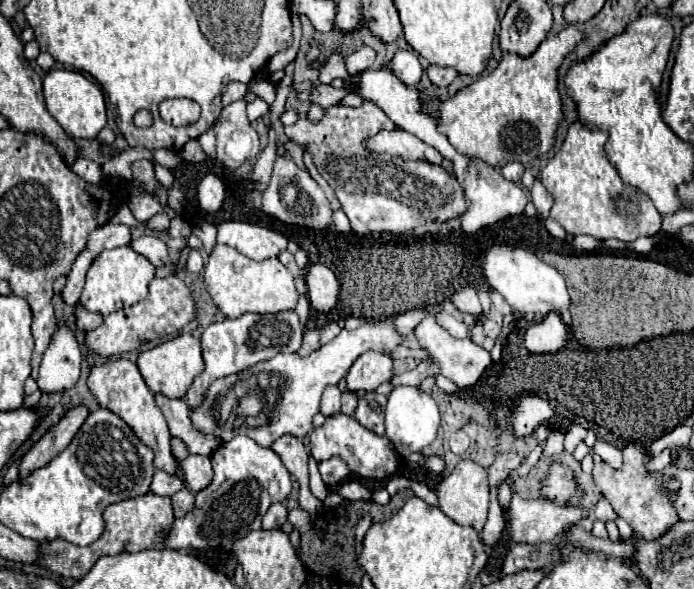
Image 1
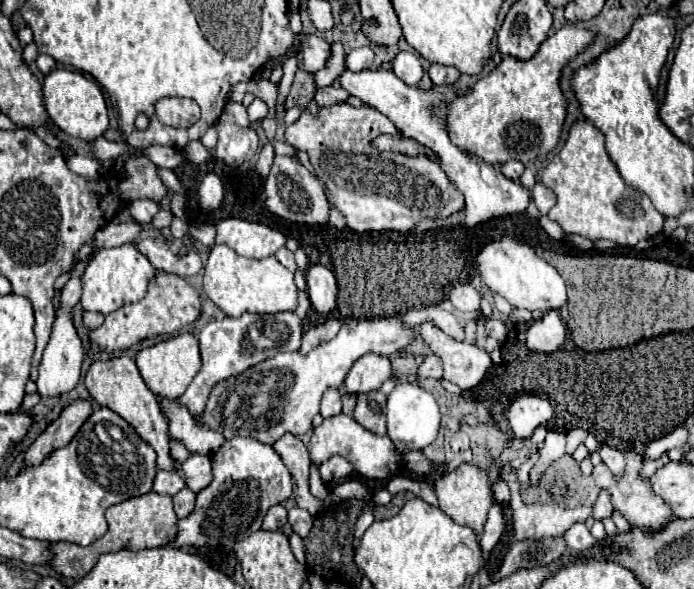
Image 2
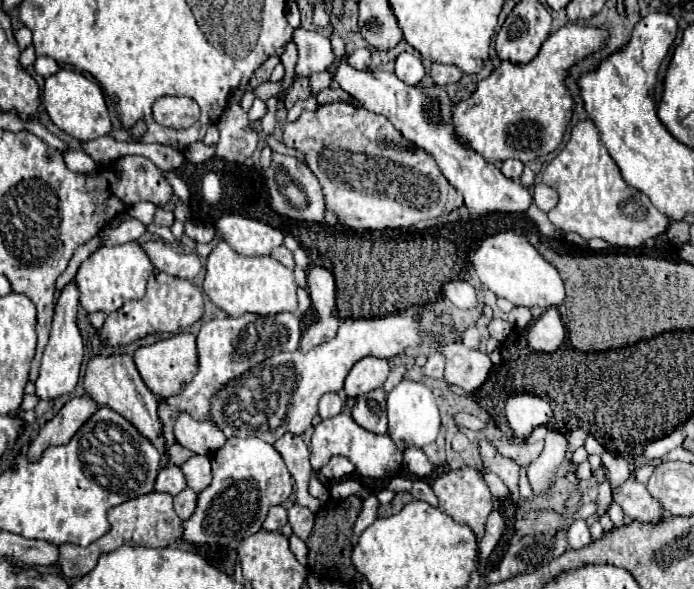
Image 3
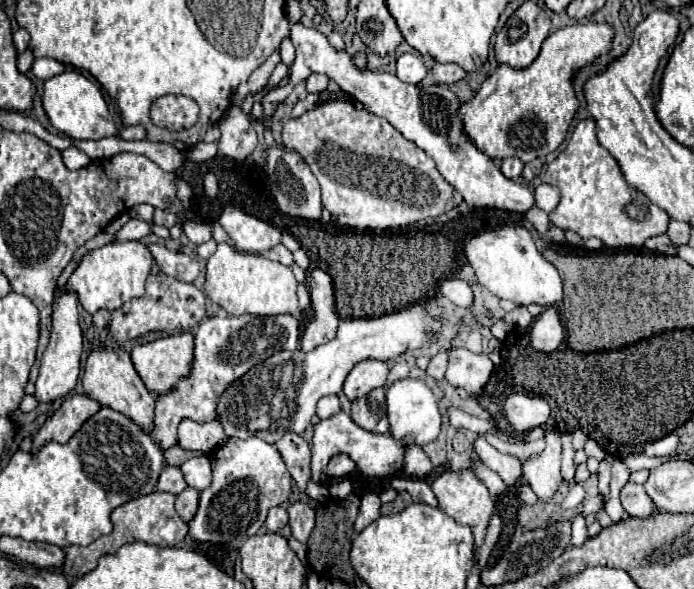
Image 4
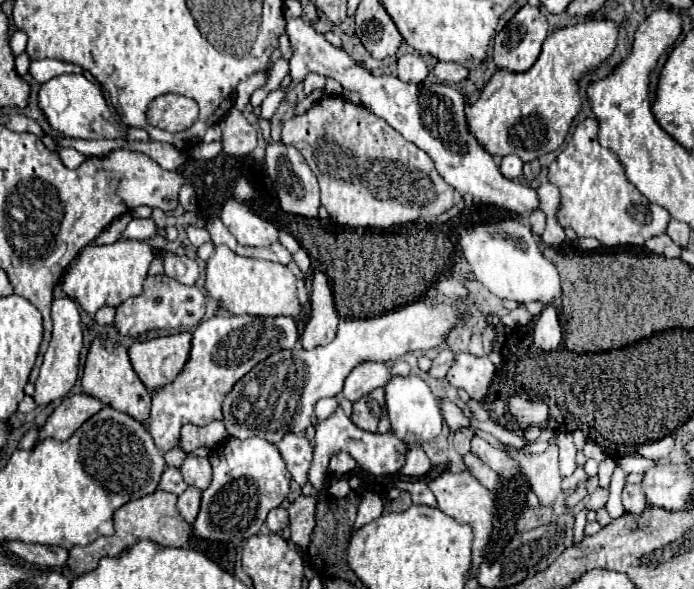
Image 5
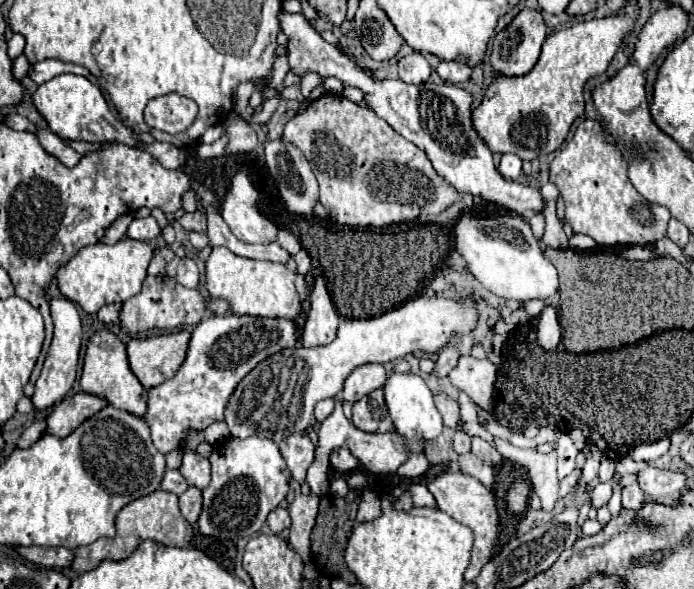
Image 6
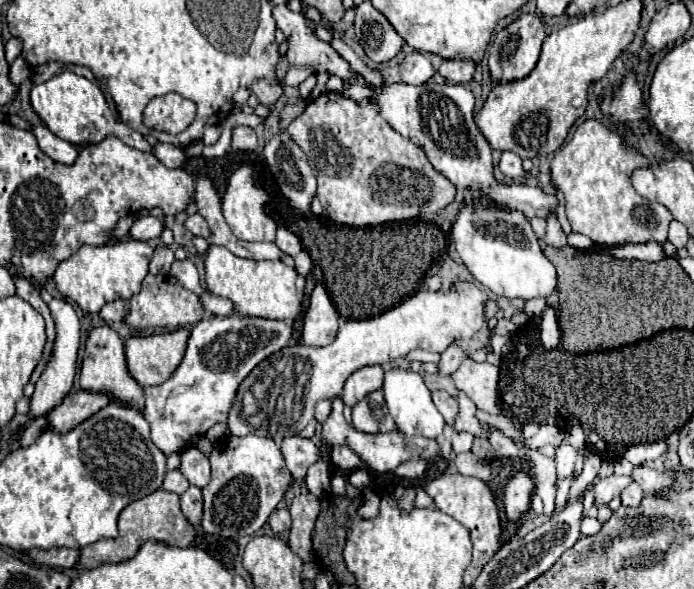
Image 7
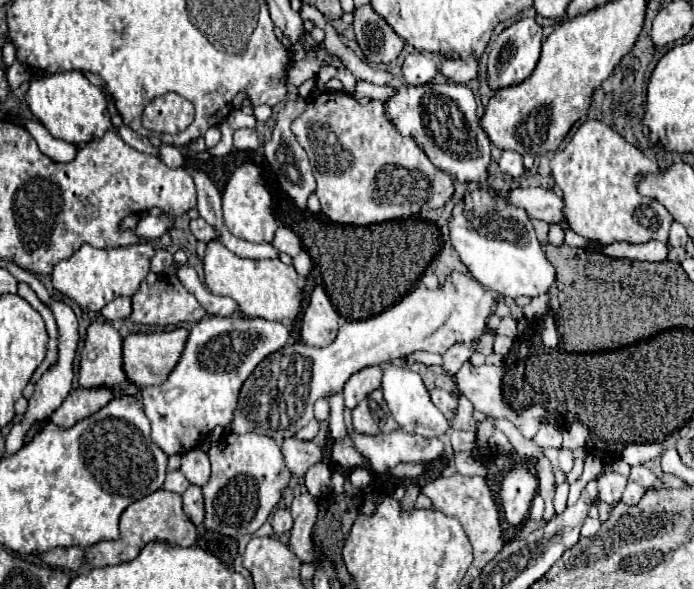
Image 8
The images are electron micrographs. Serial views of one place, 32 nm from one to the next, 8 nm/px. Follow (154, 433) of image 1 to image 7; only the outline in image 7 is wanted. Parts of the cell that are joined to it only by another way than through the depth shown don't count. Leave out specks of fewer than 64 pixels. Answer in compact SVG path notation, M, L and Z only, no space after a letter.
M110 326L92 328L92 332L86 340L86 350L84 350L84 358L82 358L80 386L82 386L82 390L88 390L88 392L104 392L110 396L112 402L116 402L120 406L136 408L138 412L144 410L144 390L136 380L132 380L126 360L124 360L124 342Z

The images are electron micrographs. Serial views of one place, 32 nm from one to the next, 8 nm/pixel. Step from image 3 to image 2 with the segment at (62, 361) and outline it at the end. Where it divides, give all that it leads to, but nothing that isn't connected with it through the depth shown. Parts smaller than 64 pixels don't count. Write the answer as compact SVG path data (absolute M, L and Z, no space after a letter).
M78 260L74 270L72 270L72 276L68 280L68 284L64 286L60 298L62 298L62 306L60 310L56 312L56 322L54 322L54 330L52 330L52 336L50 336L50 342L44 350L44 356L42 356L42 362L40 362L40 376L36 380L38 384L38 392L40 396L58 396L58 394L64 394L64 392L70 392L78 380L80 380L80 366L82 366L82 358L84 358L84 352L82 352L82 342L76 334L76 328L72 326L72 308L78 304L80 300L80 292L82 292L82 284L80 284L80 272L84 272L84 264L86 260Z

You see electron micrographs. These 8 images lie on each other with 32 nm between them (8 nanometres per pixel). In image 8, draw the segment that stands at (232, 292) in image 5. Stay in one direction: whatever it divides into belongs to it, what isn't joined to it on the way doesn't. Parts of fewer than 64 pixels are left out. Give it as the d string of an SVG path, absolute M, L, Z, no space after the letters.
M212 240L208 242L204 256L204 282L212 294L232 298L242 316L276 320L284 324L292 324L300 312L300 292L296 288L296 270L286 266L278 258L274 260L250 260L232 254L224 244Z

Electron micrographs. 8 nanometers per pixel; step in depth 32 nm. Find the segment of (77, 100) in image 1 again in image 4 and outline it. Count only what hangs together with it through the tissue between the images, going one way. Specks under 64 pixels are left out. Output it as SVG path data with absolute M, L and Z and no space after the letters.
M72 70L72 72L62 72L58 76L48 78L44 82L42 104L44 104L44 110L46 110L52 126L74 140L98 140L98 138L116 134L116 126L114 126L108 106L104 102L102 88L96 82L90 82L80 72Z

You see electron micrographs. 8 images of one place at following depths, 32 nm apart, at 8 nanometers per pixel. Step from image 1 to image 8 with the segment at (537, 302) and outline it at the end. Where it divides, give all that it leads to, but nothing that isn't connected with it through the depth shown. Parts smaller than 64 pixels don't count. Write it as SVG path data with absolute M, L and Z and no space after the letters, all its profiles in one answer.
M486 186L466 192L462 200L456 202L450 218L450 242L468 272L500 296L534 298L548 294L556 280L556 270L546 260L528 214Z

